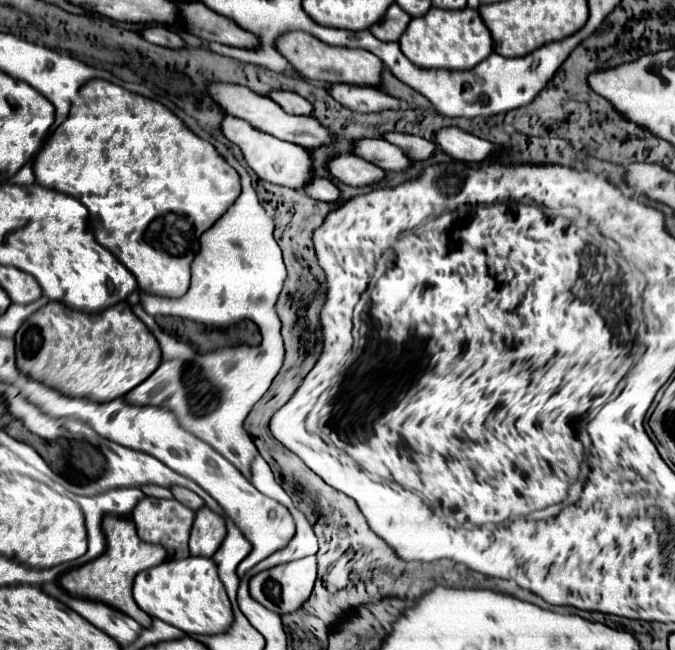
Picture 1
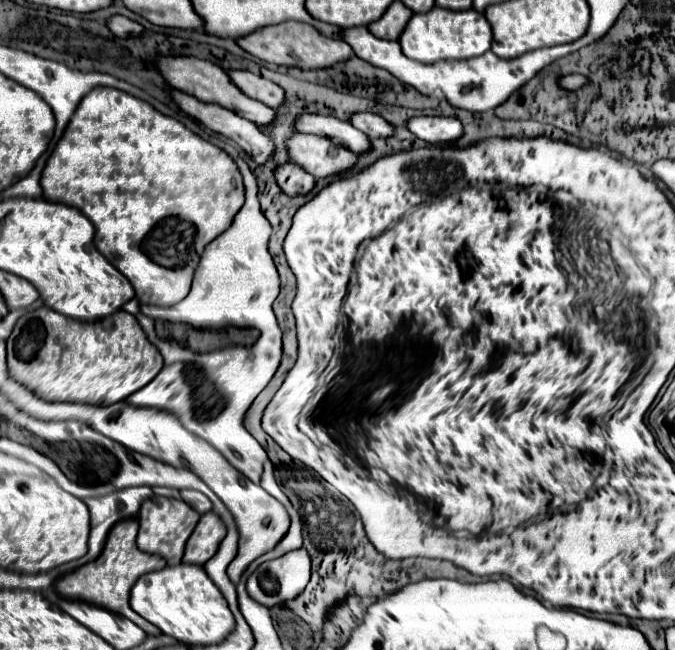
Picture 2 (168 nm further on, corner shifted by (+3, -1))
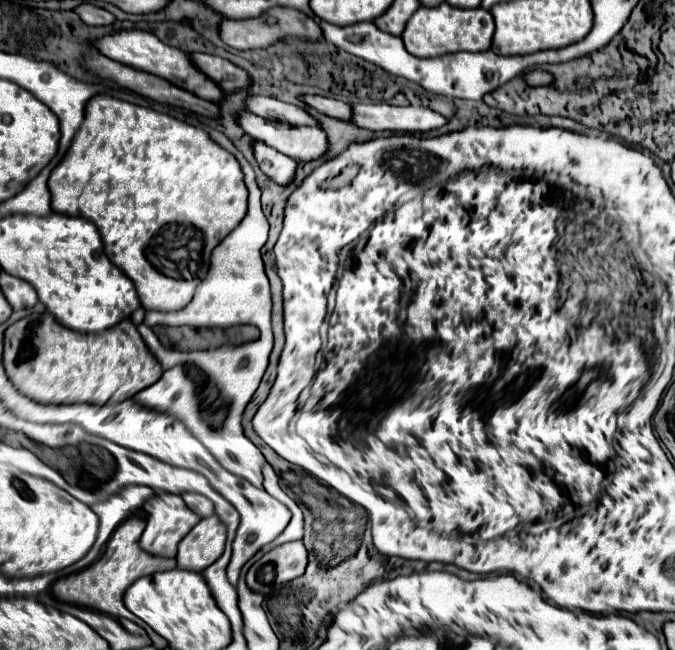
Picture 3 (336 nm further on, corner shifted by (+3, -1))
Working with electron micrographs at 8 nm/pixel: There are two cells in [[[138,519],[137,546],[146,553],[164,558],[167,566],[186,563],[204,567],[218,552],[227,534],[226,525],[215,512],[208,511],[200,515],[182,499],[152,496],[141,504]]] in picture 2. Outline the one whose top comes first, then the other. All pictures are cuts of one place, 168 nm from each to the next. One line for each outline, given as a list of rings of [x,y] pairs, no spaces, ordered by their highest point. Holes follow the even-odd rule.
[[[152,496],[144,500],[139,510],[139,531],[137,532],[137,546],[146,553],[156,554],[166,560],[167,566],[176,566],[182,563],[184,557],[185,544],[196,524],[200,521],[201,515],[184,500],[174,498],[163,498],[162,496]]]
[[[208,511],[201,515],[192,535],[186,541],[182,563],[204,567],[218,552],[226,534],[226,525],[215,512]]]

